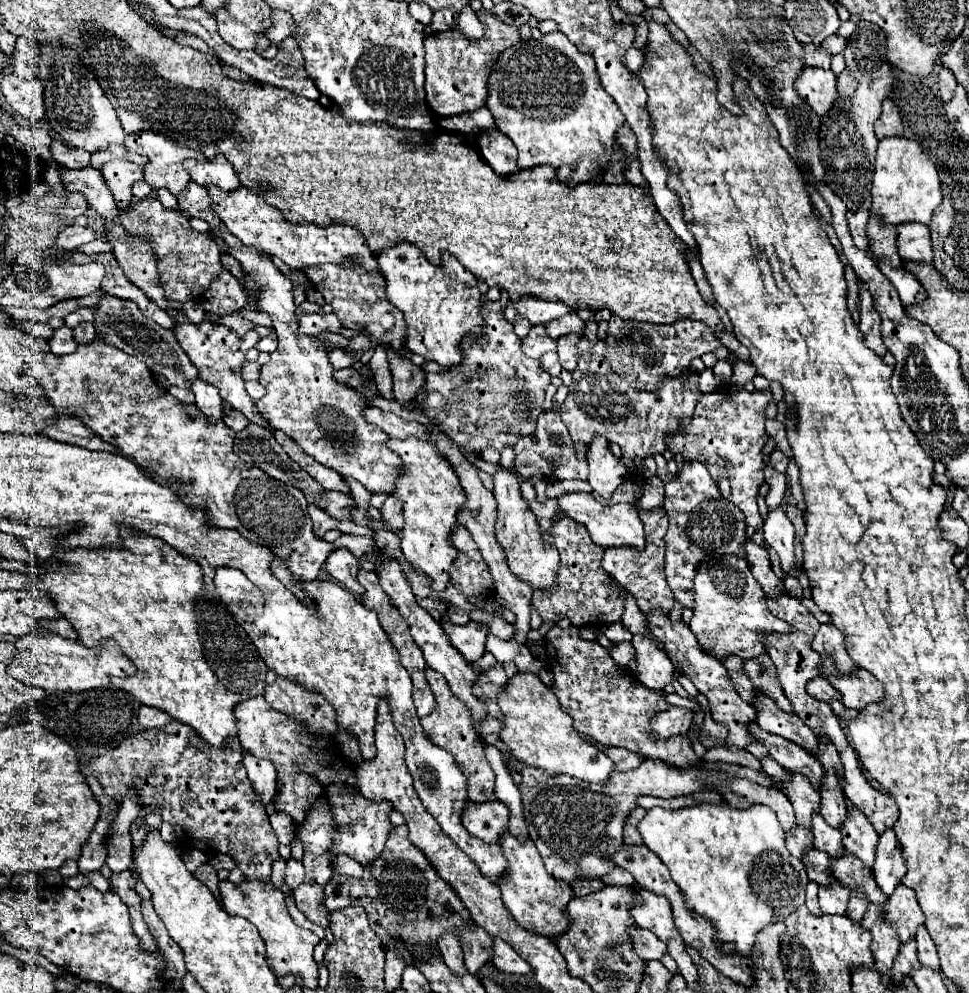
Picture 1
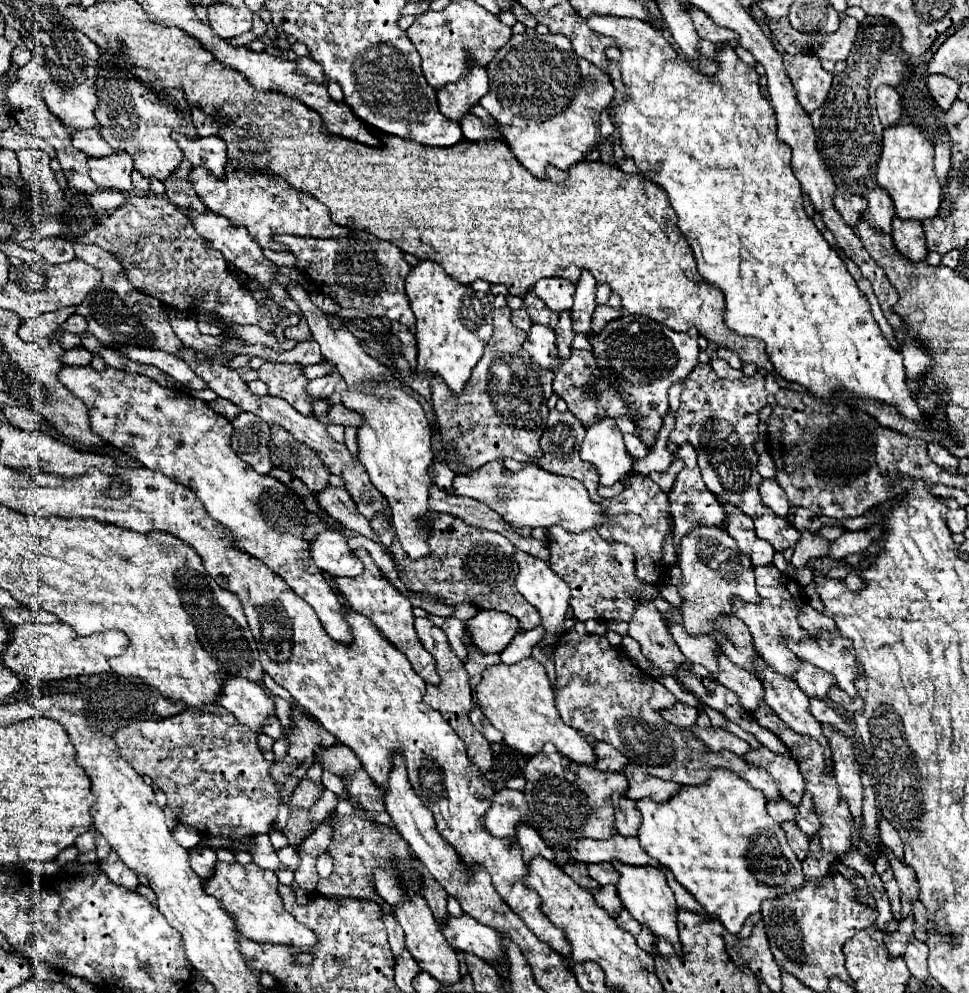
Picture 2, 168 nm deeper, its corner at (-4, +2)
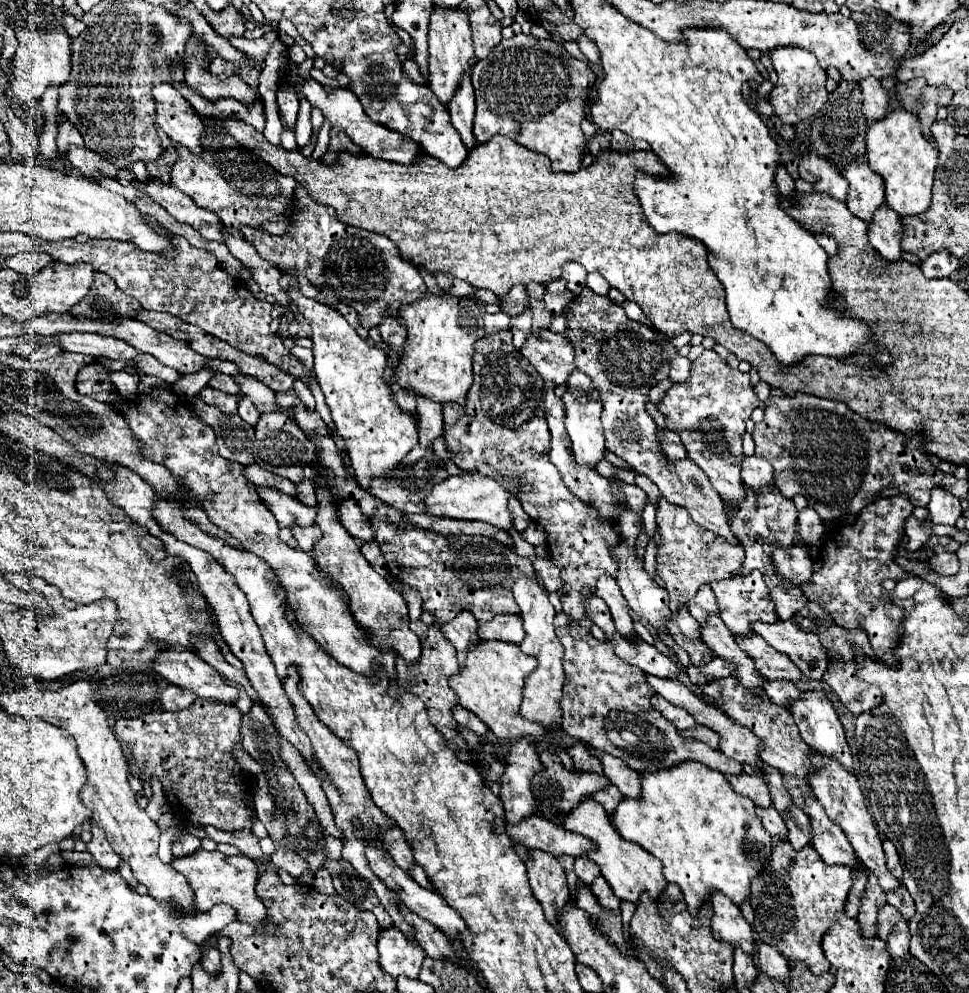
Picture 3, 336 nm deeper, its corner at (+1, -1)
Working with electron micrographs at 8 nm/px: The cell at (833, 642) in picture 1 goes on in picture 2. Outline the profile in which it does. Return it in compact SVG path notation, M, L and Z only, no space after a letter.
M802 604L802 610L798 614L798 620L800 620L800 626L804 626L804 630L812 632L812 634L818 634L818 632L826 632L826 630L832 630L836 628L836 624L824 616L822 612L814 610L810 604Z

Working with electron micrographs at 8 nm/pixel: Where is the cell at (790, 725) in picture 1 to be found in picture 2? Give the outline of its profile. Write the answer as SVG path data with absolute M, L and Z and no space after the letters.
M724 654L718 656L718 668L720 672L712 678L718 684L736 692L738 702L744 710L756 710L760 700L764 700L764 690L760 680L750 672L744 672L744 668L736 668L736 664L732 664Z

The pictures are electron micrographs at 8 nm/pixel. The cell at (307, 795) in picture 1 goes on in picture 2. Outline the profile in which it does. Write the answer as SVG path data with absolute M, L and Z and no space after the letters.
M228 676L228 680L224 680L224 692L220 694L218 704L252 730L260 730L264 720L274 714L274 702L264 694L264 690L238 676Z

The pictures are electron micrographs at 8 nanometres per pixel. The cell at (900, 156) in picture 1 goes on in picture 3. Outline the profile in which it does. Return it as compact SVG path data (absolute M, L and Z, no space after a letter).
M891 111L879 123L867 129L869 167L885 181L885 203L899 215L919 215L931 207L933 171L937 167L937 151L921 133L917 115L907 111Z

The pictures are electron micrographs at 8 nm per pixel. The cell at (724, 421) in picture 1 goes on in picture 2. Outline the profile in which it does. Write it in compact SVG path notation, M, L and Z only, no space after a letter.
M710 362L696 364L692 374L686 378L686 388L680 396L680 408L676 412L676 428L670 434L670 442L690 442L698 454L698 466L708 490L716 496L736 504L746 516L752 516L756 536L770 542L776 552L796 548L800 532L788 522L780 520L772 510L764 508L758 486L762 476L756 470L758 454L752 442L758 438L758 412L768 404L764 390L764 376L754 372L738 380L718 378Z

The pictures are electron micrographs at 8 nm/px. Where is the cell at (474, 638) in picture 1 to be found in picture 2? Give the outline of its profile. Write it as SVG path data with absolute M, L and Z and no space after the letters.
M480 610L466 626L474 646L484 654L500 654L520 632L520 624L514 616L496 610Z

